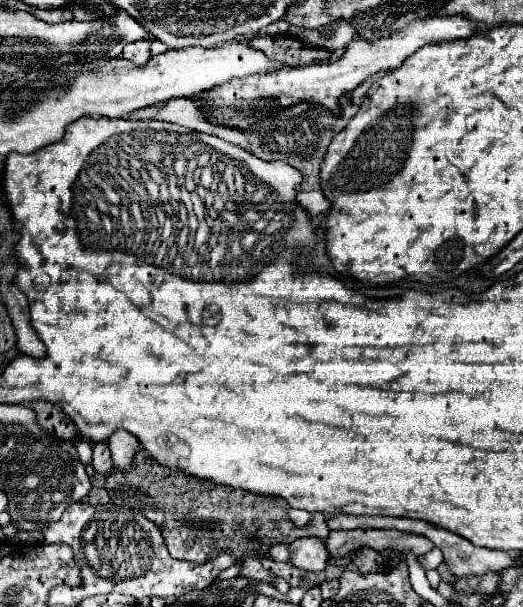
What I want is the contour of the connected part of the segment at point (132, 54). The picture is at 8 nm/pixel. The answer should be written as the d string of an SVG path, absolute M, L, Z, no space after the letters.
M144 39L144 41L134 41L134 43L126 45L122 51L122 57L130 59L130 61L136 63L136 65L148 63L148 59L152 57L152 55L150 55L150 41Z

